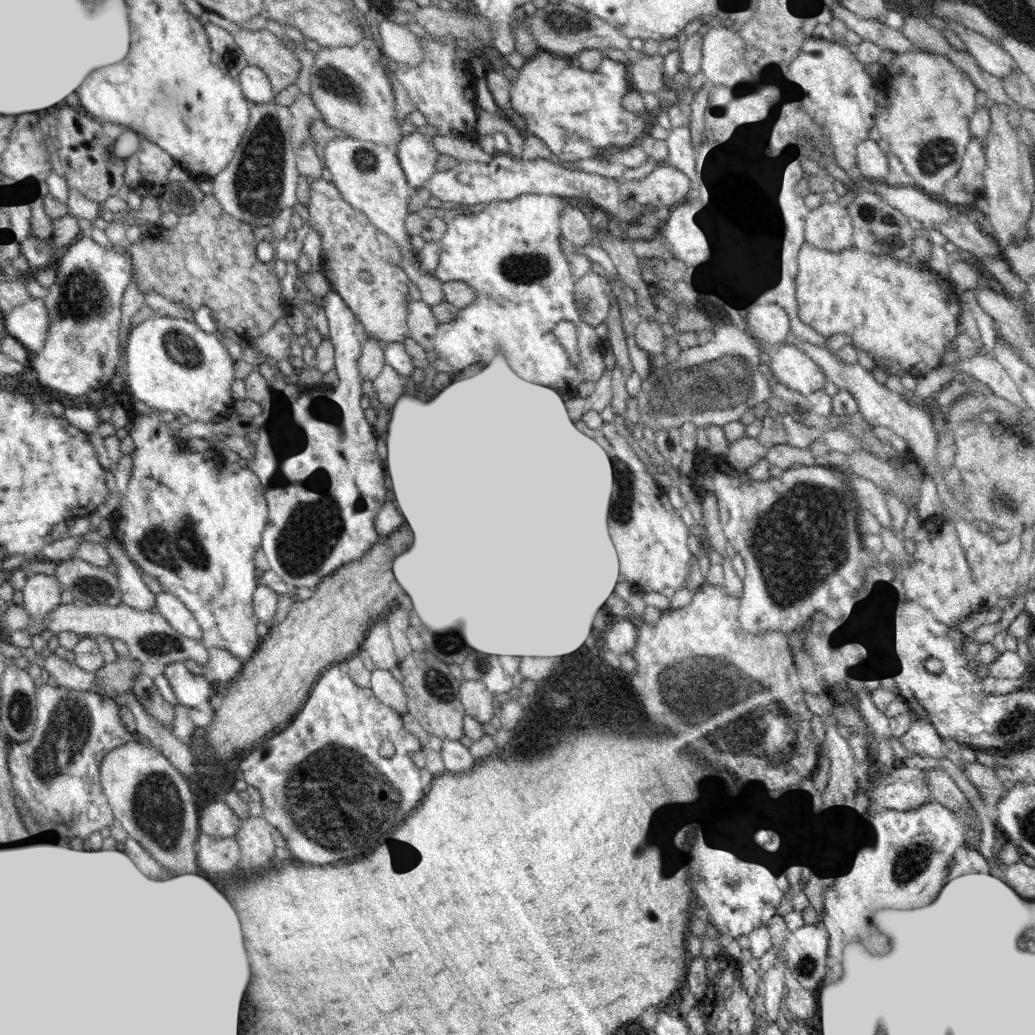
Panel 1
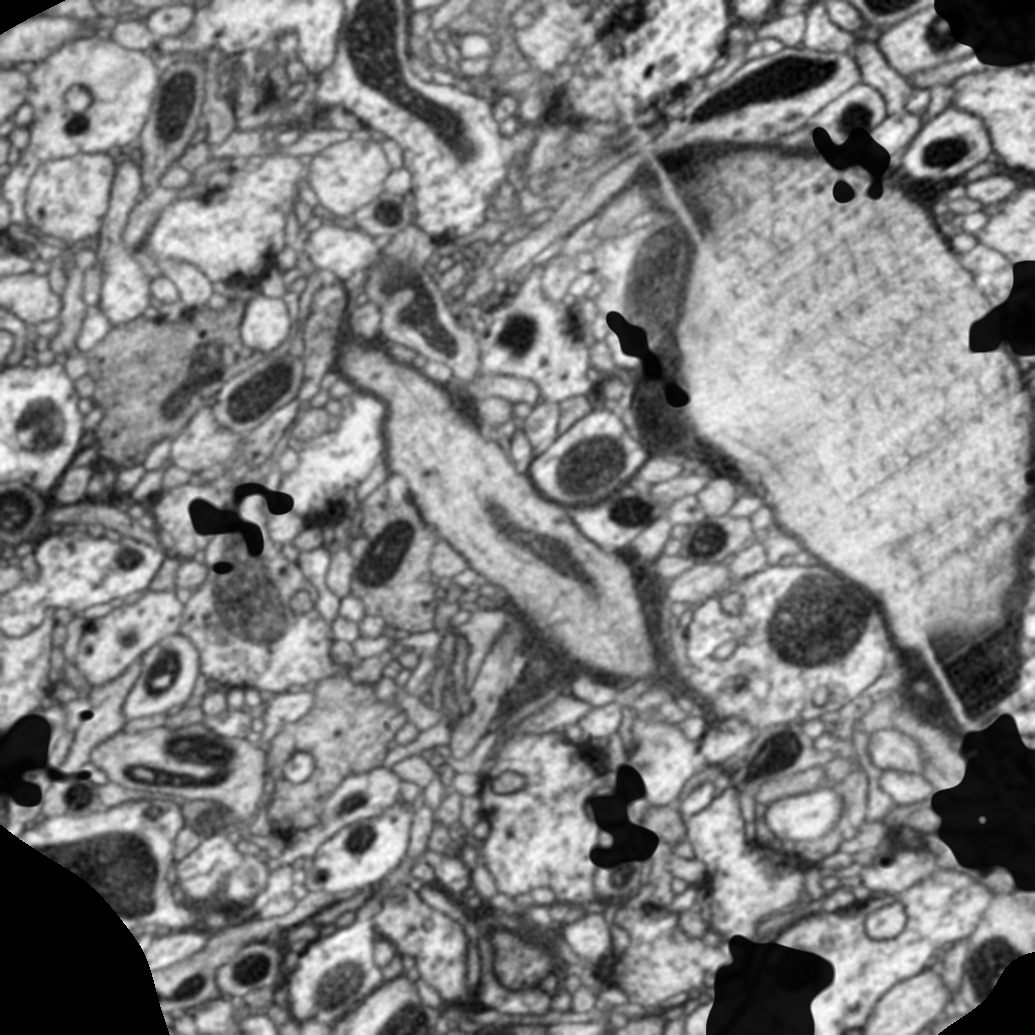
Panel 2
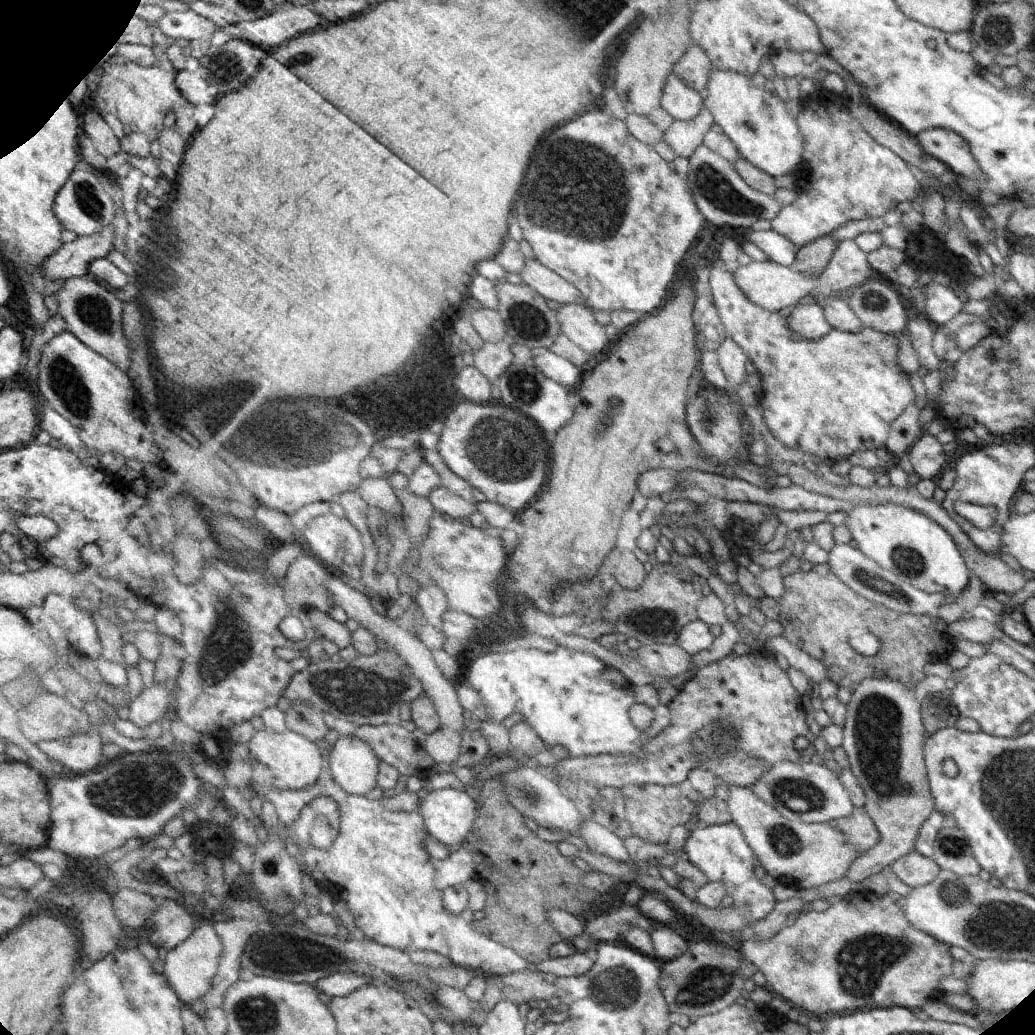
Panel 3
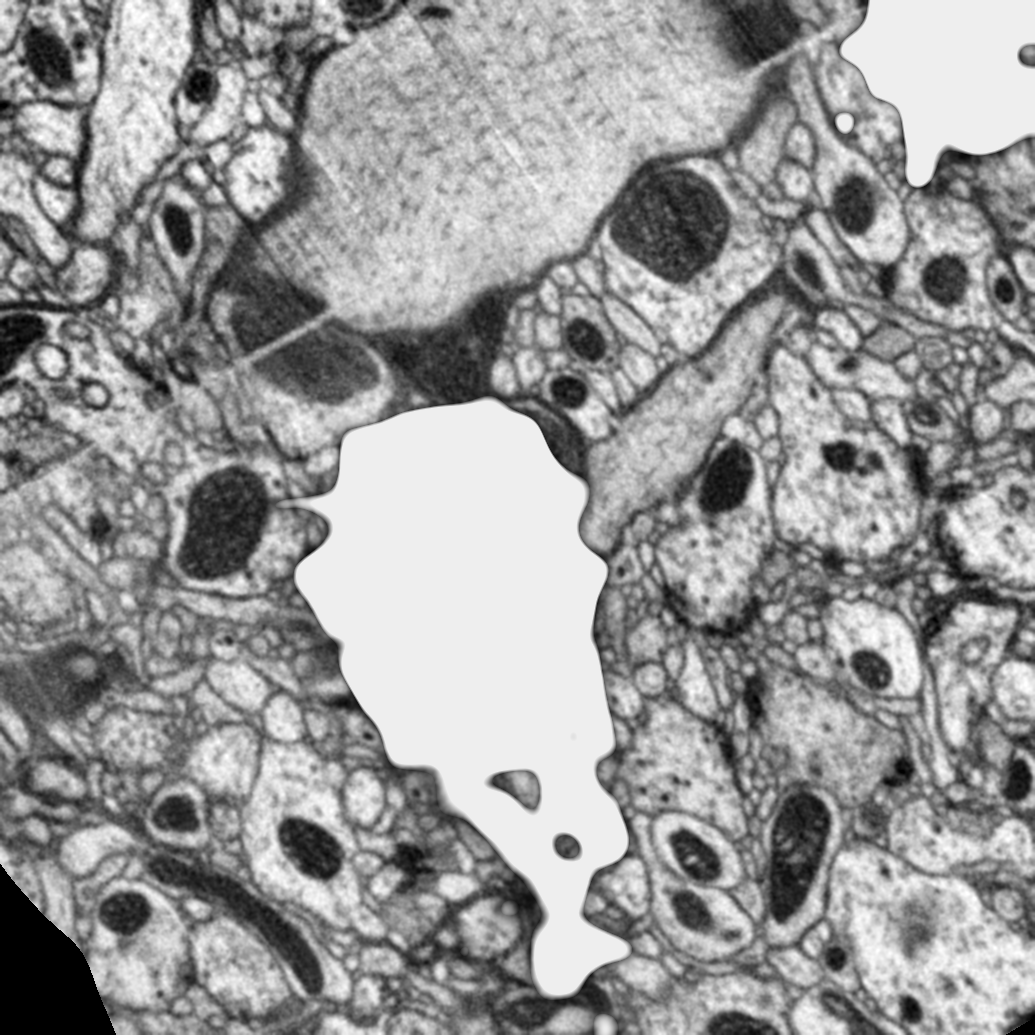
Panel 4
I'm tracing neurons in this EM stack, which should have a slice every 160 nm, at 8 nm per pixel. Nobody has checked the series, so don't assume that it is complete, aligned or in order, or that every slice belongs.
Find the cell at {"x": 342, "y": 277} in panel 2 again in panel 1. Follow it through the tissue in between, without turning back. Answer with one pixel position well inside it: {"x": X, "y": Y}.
{"x": 768, "y": 323}

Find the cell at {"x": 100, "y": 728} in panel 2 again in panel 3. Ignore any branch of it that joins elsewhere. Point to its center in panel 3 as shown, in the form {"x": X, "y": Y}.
{"x": 860, "y": 827}

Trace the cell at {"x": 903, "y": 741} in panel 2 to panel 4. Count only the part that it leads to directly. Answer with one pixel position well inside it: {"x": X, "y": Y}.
{"x": 797, "y": 181}

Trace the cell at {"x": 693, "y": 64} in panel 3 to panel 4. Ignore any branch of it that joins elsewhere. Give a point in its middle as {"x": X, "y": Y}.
{"x": 800, "y": 146}

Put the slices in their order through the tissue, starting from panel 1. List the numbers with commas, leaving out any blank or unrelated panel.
1, 4, 3, 2

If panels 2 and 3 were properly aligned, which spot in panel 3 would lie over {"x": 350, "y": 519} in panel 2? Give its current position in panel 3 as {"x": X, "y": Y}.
{"x": 611, "y": 663}

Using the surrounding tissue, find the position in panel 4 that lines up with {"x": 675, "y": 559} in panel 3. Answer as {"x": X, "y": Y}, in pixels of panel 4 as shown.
{"x": 657, "y": 602}

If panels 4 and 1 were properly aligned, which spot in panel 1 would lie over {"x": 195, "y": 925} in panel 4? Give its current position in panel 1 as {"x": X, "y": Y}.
{"x": 864, "y": 131}

